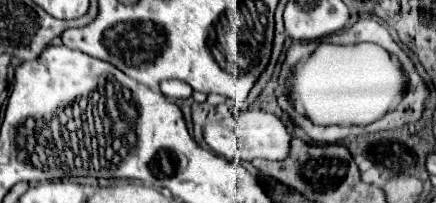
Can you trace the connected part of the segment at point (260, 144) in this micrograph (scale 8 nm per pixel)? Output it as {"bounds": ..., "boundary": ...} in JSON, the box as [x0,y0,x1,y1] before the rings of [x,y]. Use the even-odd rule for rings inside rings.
{"bounds":[224,109,292,163],"boundary":[[[248,109],[248,111],[236,113],[236,117],[228,117],[224,121],[224,125],[232,131],[232,137],[236,143],[236,149],[232,155],[232,161],[236,161],[236,163],[250,163],[256,157],[270,159],[270,161],[284,161],[290,155],[292,133],[282,123],[282,119],[272,113],[266,113],[260,109]]]}

